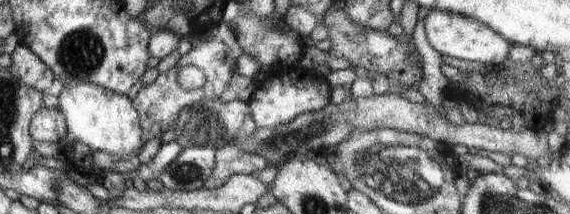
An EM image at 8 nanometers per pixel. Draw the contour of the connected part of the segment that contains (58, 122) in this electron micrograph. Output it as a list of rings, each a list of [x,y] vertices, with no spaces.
[[[41,108],[29,125],[29,134],[33,141],[56,143],[65,137],[66,122],[58,109]]]

